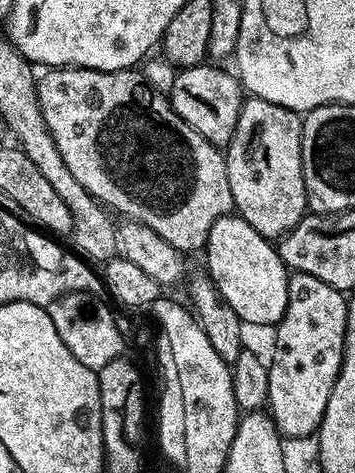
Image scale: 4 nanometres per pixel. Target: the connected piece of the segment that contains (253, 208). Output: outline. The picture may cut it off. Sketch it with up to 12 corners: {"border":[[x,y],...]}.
{"border":[[246,99],[224,153],[236,215],[279,240],[307,215],[301,121]]}

